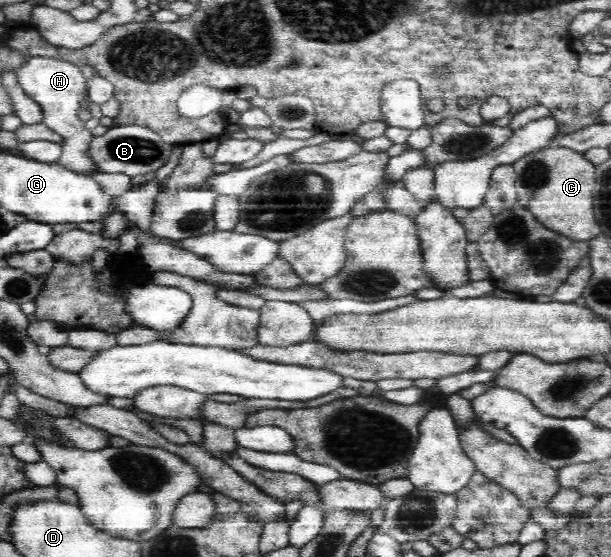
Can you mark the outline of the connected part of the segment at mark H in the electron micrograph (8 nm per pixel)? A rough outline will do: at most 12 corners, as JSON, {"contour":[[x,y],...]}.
{"contour":[[32,58],[16,75],[62,139],[58,163],[104,170],[76,112],[90,99],[80,65]]}

